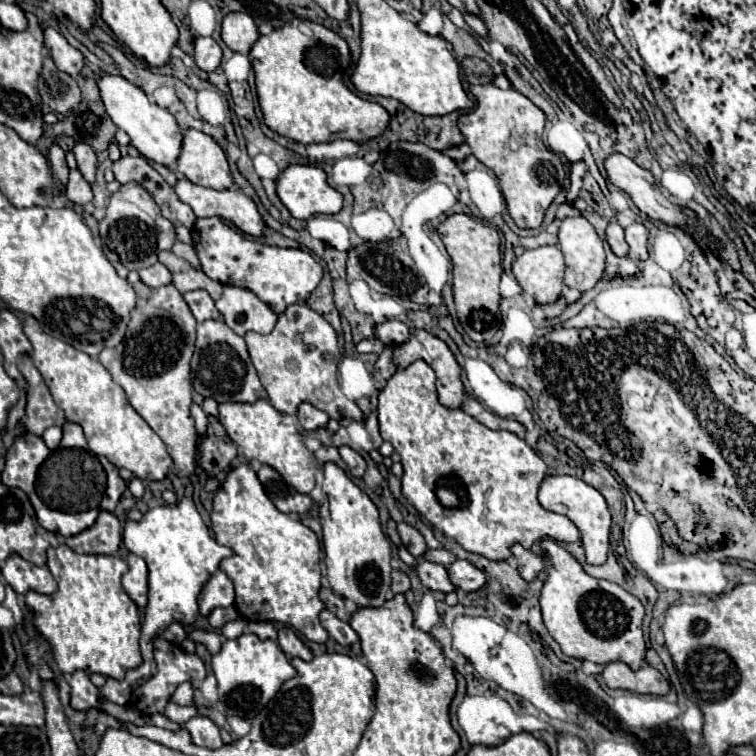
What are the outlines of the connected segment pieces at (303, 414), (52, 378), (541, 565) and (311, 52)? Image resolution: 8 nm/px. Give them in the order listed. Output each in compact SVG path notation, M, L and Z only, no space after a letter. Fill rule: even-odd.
M301 402L301 404L299 404L299 410L297 410L297 420L299 420L301 428L305 428L305 430L315 430L315 428L319 428L319 426L327 426L329 416L327 416L327 412L311 406L309 402Z
M31 316L25 318L23 330L33 346L33 362L49 386L55 404L65 410L67 420L83 426L89 448L95 454L107 456L109 462L117 468L131 470L141 480L163 480L169 474L173 460L167 454L163 440L127 402L123 388L111 378L111 372L99 360L87 356L81 350L75 350L63 340L45 334L39 322Z
M513 544L513 546L511 546L511 552L513 552L513 556L515 556L517 562L519 562L519 566L517 566L519 574L521 574L527 582L535 580L539 574L545 572L545 562L543 562L537 554L533 554L531 550L525 550L521 544Z
M291 20L279 30L273 30L267 36L261 36L255 46L249 52L251 66L255 70L255 84L257 84L257 94L259 94L259 106L265 118L265 124L295 142L317 142L319 138L329 138L331 134L343 134L347 140L353 140L357 144L363 144L371 138L379 138L383 130L387 130L387 122L391 122L391 116L383 106L363 100L357 94L353 94L345 82L343 82L343 70L349 68L351 64L351 50L347 42L335 34L333 30L327 30L323 24L315 22L299 22ZM301 24L307 24L311 34L301 30Z

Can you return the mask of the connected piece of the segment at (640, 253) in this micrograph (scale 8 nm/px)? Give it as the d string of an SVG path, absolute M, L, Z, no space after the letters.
M643 224L627 226L625 240L629 244L629 258L633 258L633 260L647 260L649 258L649 250L647 250L649 230Z

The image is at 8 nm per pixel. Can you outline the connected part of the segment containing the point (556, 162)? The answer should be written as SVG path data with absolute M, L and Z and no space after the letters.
M493 81L469 88L477 104L471 112L459 116L459 130L465 136L473 156L495 172L499 178L503 196L507 200L509 216L519 228L539 228L545 210L561 192L565 180L565 166L561 156L551 152L543 140L545 114L527 96L519 94L515 88L501 90Z

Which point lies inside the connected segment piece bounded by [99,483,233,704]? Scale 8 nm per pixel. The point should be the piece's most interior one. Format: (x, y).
(181, 555)

